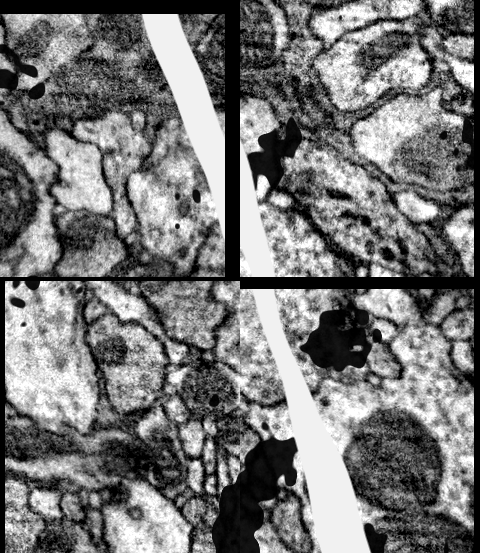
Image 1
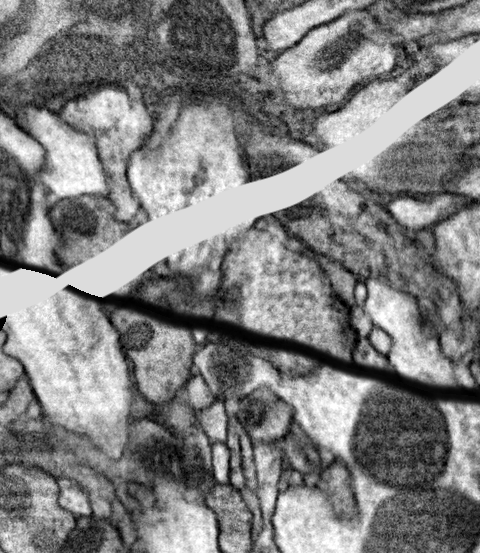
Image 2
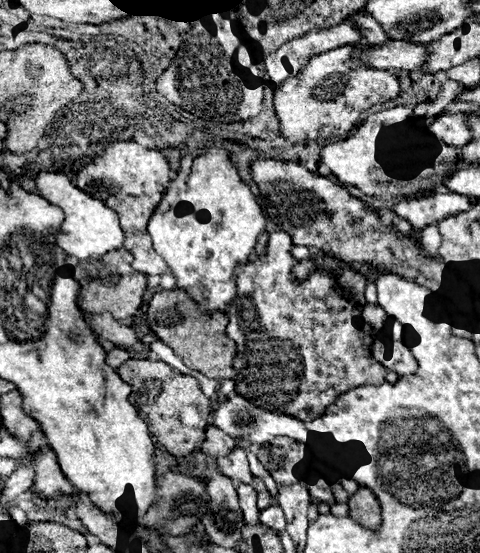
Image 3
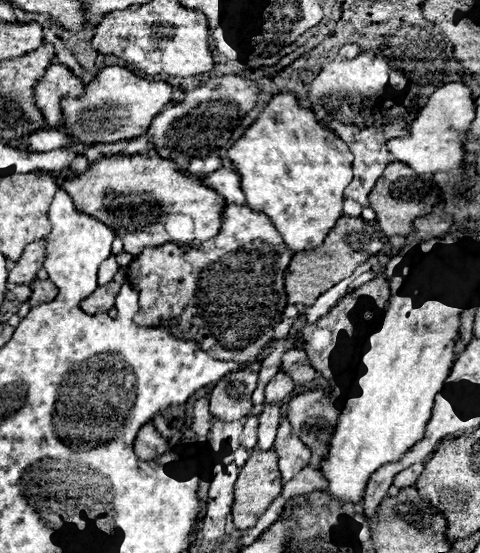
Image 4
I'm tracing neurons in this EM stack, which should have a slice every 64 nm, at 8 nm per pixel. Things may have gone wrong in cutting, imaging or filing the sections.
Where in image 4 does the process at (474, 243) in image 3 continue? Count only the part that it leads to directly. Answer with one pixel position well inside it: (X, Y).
(16, 214)

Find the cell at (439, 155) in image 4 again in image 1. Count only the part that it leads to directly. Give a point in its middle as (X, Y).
(82, 184)

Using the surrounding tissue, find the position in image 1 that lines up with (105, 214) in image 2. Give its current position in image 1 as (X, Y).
(104, 230)

